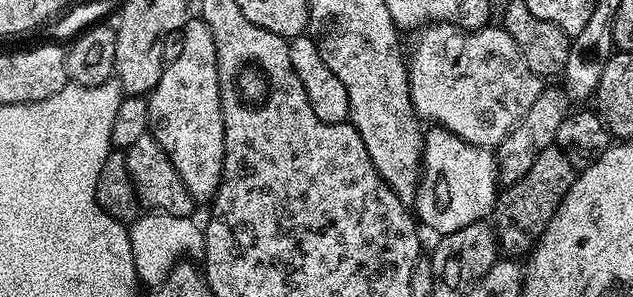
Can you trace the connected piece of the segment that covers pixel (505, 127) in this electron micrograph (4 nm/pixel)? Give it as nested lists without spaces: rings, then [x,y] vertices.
[[[437,22],[431,26],[425,26],[415,35],[415,38],[416,43],[413,44],[412,51],[409,54],[407,51],[406,54],[406,67],[408,69],[408,84],[410,86],[410,96],[412,97],[412,107],[416,110],[417,119],[424,124],[432,122],[428,124],[442,130],[448,130],[454,136],[458,136],[475,146],[492,148],[499,146],[500,141],[520,123],[520,118],[526,116],[534,97],[534,89],[532,90],[534,75],[530,72],[530,68],[526,68],[526,64],[520,61],[520,53],[514,44],[514,40],[499,25],[489,24],[483,30],[461,30],[458,26],[451,26],[449,22]]]

